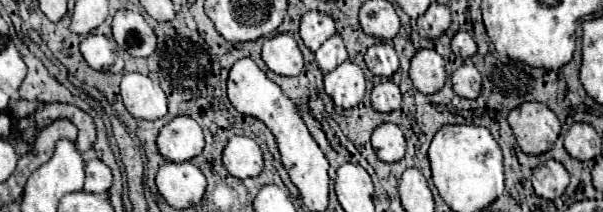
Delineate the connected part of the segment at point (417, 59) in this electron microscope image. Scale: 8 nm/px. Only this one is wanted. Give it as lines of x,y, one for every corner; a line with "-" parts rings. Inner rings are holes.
419,49
411,59
409,77
415,89
423,95
433,95
441,91
447,79
443,57
435,49

